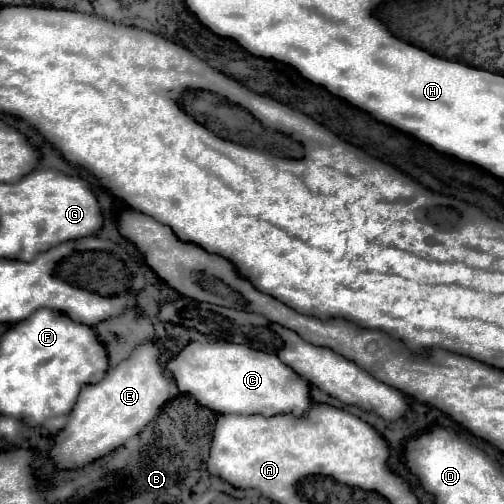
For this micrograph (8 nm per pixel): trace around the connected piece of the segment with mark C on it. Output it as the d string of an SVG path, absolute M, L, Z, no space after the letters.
M195 340L195 342L189 342L187 346L183 346L179 350L179 354L169 358L165 368L175 378L179 392L191 394L201 406L207 406L221 414L263 414L263 416L273 416L273 414L283 414L283 412L305 414L309 410L309 406L313 404L309 398L309 382L305 378L295 374L277 356L253 350L243 344Z

